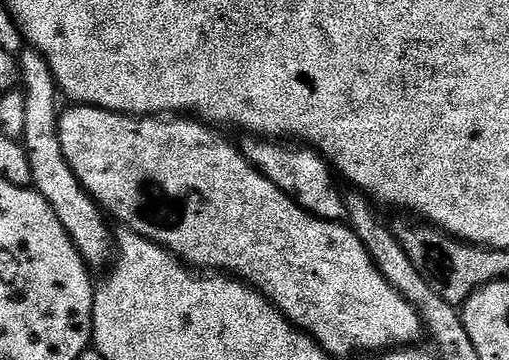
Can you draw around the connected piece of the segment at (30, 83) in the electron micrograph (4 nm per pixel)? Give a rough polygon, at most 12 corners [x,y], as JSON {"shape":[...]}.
{"shape":[[19,54],[32,189],[51,204],[86,267],[110,261],[106,215],[63,156],[57,81]]}

